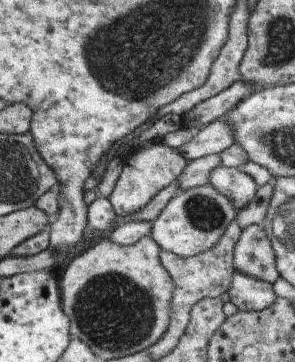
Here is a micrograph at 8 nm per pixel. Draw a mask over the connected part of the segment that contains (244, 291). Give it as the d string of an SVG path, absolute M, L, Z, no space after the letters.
M234 269L227 290L229 301L238 311L259 311L269 307L276 298L272 285Z

